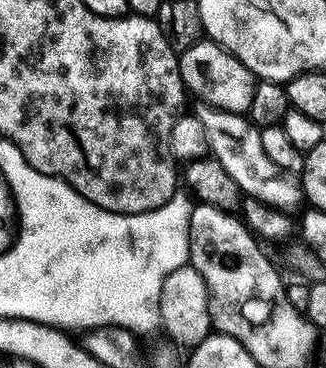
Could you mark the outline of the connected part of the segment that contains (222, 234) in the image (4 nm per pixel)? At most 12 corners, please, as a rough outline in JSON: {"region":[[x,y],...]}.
{"region":[[233,212],[190,213],[188,261],[212,326],[240,327],[240,299],[286,286]]}

